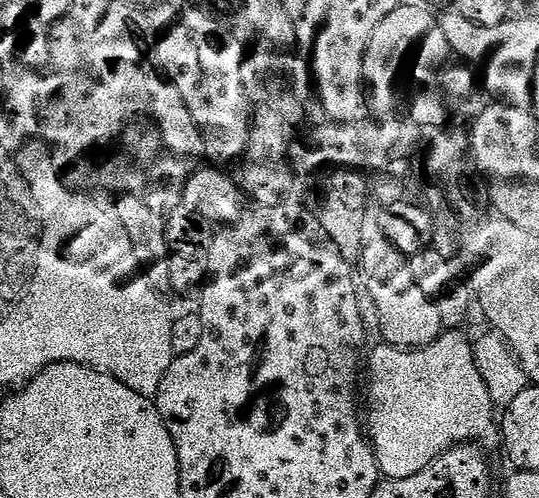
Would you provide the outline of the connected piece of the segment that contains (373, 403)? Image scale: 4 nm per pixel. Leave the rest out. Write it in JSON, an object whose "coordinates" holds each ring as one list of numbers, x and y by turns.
{"coordinates":[[448,329,440,333,435,341,428,346,418,348,400,348,398,346,388,346,379,344,379,347,371,354,371,359,365,362,365,382,367,378,367,410,365,406,365,434,371,443,371,448,375,452,375,459,379,466,379,473,386,479,404,479,406,476,416,475,423,471,429,463,444,451,450,450,452,446,462,446,464,444,484,444,491,437,497,434,497,406,491,400,489,388,486,387,485,380,482,379,481,372,477,368,477,360,474,359,472,350,472,339,467,339,463,332,458,329]]}

